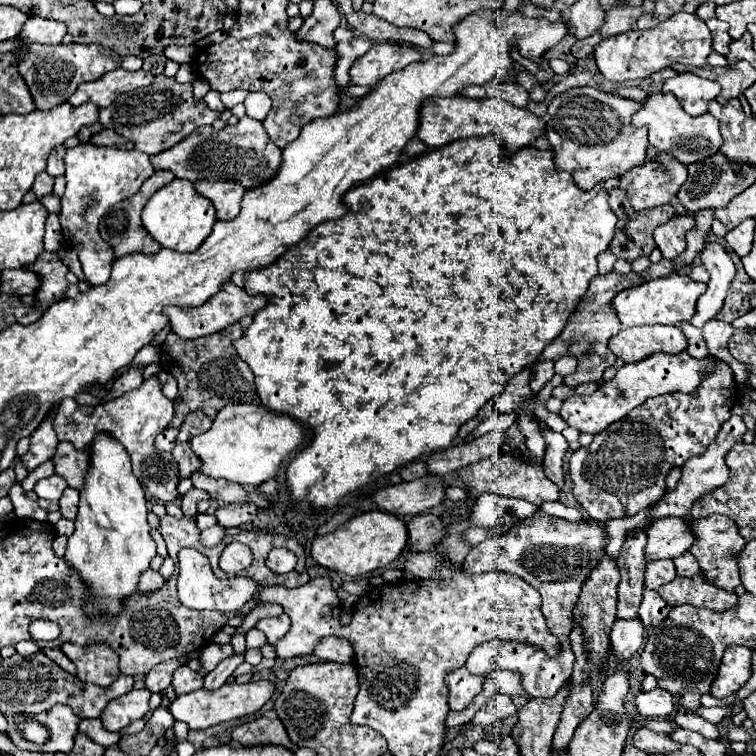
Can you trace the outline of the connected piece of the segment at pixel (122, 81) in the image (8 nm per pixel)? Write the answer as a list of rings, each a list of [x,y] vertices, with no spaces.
[[[114,69],[106,73],[104,77],[82,83],[74,95],[68,99],[70,105],[82,105],[82,103],[94,103],[98,107],[108,107],[118,95],[132,91],[136,87],[146,87],[152,83],[152,73],[146,73],[144,69],[140,71],[126,71],[126,69]]]

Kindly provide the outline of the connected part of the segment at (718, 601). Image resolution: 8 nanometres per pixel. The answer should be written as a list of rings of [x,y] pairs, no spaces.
[[[704,573],[692,579],[676,577],[672,583],[666,583],[664,587],[660,587],[658,593],[672,607],[688,603],[688,605],[706,607],[712,611],[728,611],[728,609],[734,609],[734,603],[738,603],[738,595],[734,591],[708,583]]]

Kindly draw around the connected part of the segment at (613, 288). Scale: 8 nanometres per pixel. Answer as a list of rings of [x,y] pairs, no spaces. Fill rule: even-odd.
[[[662,259],[660,261],[660,271],[658,267],[650,267],[648,273],[628,273],[628,275],[620,275],[616,271],[608,273],[608,275],[596,275],[590,283],[590,289],[588,289],[588,295],[584,295],[584,303],[580,303],[580,311],[576,311],[576,319],[572,319],[572,323],[568,323],[568,327],[564,327],[562,335],[558,335],[542,353],[540,357],[536,359],[536,363],[540,361],[556,361],[564,355],[576,355],[578,357],[578,369],[576,373],[564,377],[564,383],[570,385],[570,387],[576,387],[580,383],[586,383],[586,381],[596,381],[602,377],[602,373],[614,365],[616,357],[612,355],[612,351],[608,349],[608,341],[610,337],[614,337],[622,325],[618,321],[618,315],[616,311],[612,309],[612,299],[626,287],[634,287],[634,285],[640,285],[648,279],[654,279],[654,277],[664,277],[664,275],[670,275],[674,273],[676,265],[674,261],[668,261],[668,259]]]

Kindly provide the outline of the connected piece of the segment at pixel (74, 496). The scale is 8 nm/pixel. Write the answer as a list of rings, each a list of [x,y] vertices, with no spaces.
[[[68,487],[60,497],[60,513],[66,519],[74,519],[76,511],[78,511],[78,491]]]

